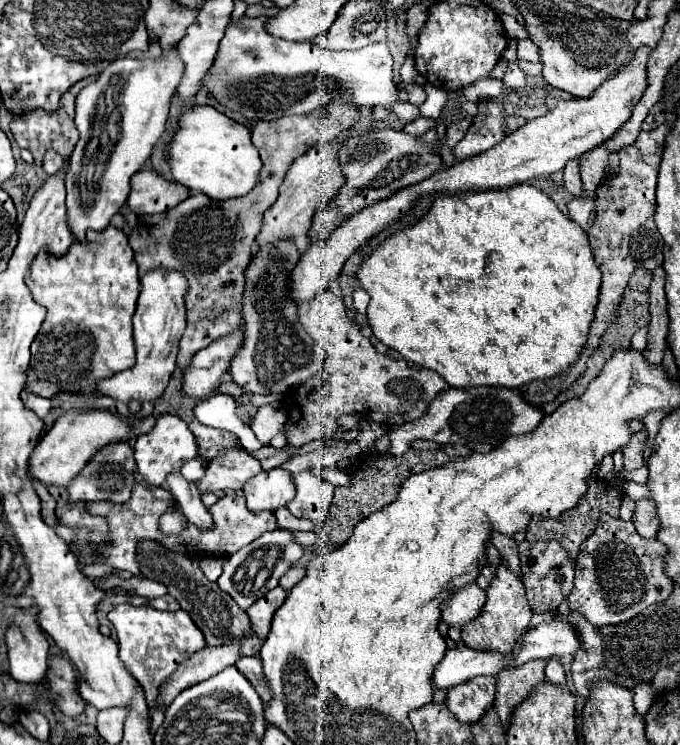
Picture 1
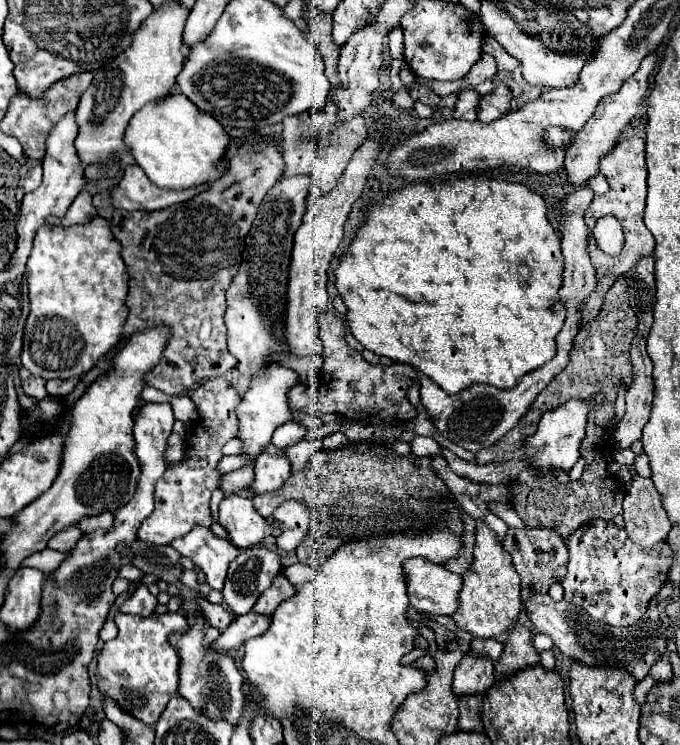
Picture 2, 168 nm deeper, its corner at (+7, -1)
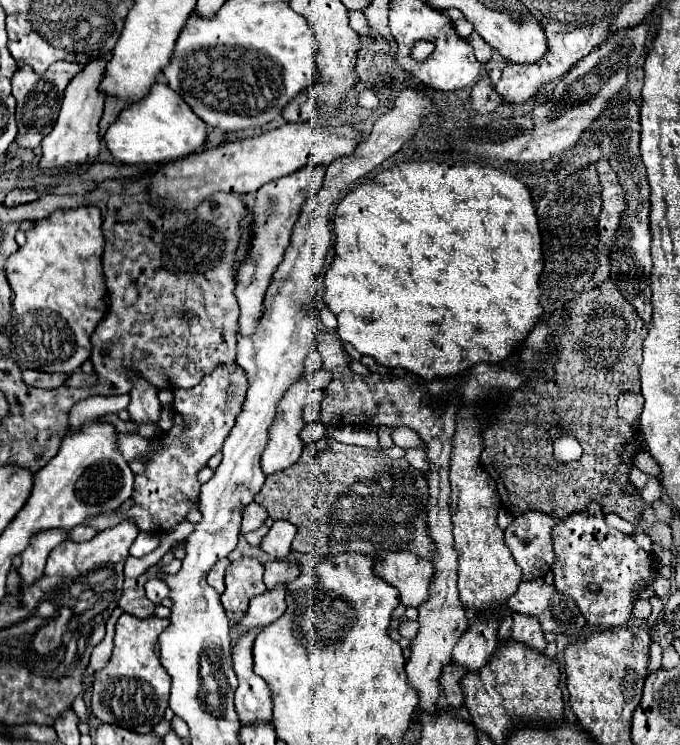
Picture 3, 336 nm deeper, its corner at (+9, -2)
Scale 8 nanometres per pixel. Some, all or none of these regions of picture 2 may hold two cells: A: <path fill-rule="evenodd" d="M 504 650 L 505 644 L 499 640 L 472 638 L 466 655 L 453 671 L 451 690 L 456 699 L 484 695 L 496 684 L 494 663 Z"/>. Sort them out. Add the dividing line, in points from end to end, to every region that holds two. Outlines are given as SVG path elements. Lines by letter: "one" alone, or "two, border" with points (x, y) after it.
A: two, border (466, 655), (482, 656), (494, 662)

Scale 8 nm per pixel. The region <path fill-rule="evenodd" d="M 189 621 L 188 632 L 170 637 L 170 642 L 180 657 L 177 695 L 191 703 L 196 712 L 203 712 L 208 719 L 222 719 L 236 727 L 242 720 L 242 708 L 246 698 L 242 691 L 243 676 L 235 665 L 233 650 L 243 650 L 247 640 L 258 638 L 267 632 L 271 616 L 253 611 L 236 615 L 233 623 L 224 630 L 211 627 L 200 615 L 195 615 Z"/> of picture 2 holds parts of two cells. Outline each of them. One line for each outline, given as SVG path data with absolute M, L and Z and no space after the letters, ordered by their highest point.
M248 612L243 615L236 615L233 623L227 629L221 630L220 636L215 639L212 651L223 652L233 655L233 650L243 650L245 642L251 638L267 632L271 622L271 616L260 615L256 612Z
M195 615L189 621L188 632L170 637L170 642L180 657L177 695L191 703L196 712L203 712L208 719L222 719L236 727L242 720L246 698L242 691L243 676L235 665L235 656L212 651L215 639L220 636L220 629L211 627L200 615Z

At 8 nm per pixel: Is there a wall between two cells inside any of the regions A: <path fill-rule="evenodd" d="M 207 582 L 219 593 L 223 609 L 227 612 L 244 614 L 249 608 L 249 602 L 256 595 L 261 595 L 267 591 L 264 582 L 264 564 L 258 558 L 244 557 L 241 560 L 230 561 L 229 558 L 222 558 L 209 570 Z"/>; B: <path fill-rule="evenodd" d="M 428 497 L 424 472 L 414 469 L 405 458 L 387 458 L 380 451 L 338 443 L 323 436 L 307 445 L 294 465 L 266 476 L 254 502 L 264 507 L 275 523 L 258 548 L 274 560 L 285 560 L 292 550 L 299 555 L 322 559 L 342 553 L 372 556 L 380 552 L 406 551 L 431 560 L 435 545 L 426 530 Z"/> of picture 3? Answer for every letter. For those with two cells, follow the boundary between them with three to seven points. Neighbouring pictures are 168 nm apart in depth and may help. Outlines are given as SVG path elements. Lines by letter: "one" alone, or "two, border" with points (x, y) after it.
A: two, border (231, 561), (224, 570), (223, 582), (225, 588), (219, 595)
B: two, border (275, 521), (277, 519), (288, 520), (296, 529), (295, 536), (291, 542), (292, 549)

